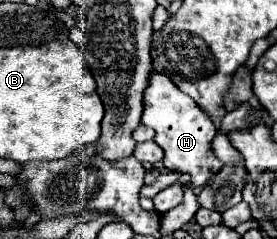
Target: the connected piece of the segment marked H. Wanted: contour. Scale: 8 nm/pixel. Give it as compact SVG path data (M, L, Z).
M158 71L150 73L148 87L144 91L142 123L156 131L154 141L164 149L164 161L162 161L164 167L168 167L172 171L190 173L192 175L190 183L194 187L206 185L210 181L210 177L220 171L222 161L218 161L210 149L210 139L216 135L214 123L164 73L158 73Z

